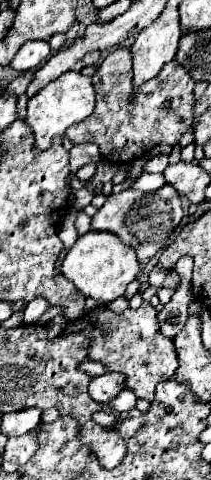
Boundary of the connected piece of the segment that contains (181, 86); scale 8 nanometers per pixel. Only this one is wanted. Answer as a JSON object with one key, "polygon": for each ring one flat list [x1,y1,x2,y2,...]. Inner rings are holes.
{"polygon":[[115,49,99,65,97,75,93,77,93,87,97,91,97,105,95,105,93,115,89,115,89,119,85,119,85,121,75,123,73,127,69,127,69,131,65,135,75,145,79,145,79,143,97,143,101,147,101,155,105,159,109,159,109,161,115,161,115,163,133,163,135,159,143,157,145,153,149,153,159,143,177,145,179,137,185,131,189,131,191,125,193,125,193,105,195,105,193,87,195,87,195,81,175,61,167,63,153,81,145,83,145,87,141,87,141,93,135,95,135,101,129,103,127,97,133,93,133,83,131,83,131,53,127,49]]}

